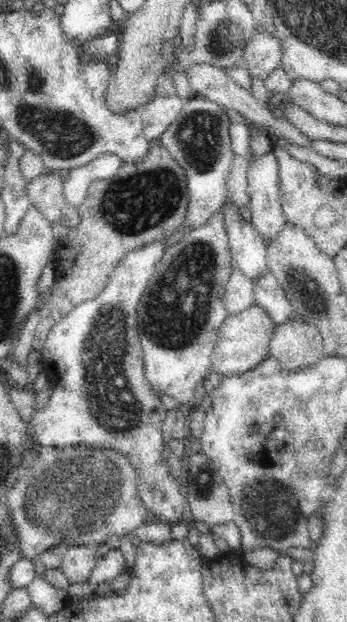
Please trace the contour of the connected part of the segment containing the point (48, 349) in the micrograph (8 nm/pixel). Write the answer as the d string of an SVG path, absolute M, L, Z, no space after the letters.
M157 241L127 253L113 271L105 290L97 298L79 303L67 317L50 327L45 334L47 339L41 351L41 364L49 375L53 389L47 405L33 414L31 429L33 439L42 447L85 446L109 448L121 452L137 468L137 480L139 480L137 495L140 496L147 511L156 515L159 522L175 523L185 519L185 509L187 509L185 484L179 484L163 463L161 456L163 424L168 410L159 394L145 378L144 354L139 341L139 328L137 328L137 307L153 276L155 265L161 261L166 249L163 241Z

